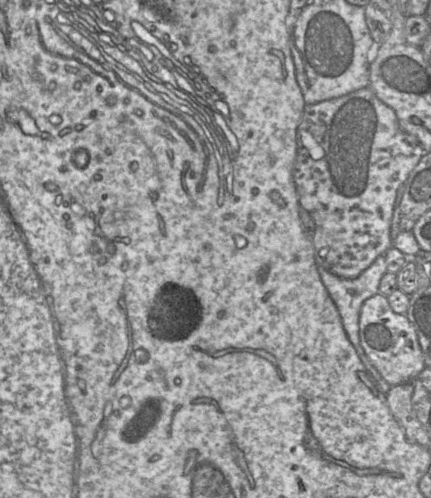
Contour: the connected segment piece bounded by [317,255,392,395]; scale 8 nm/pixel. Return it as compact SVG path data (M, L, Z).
M385 255L378 256L376 260L374 260L374 262L365 271L363 271L358 277L354 279L341 278L326 271L323 268L317 268L317 272L319 274L323 286L325 287L328 295L330 296L331 300L333 301L339 312L344 330L349 340L353 344L359 358L361 359L361 362L372 373L372 375L378 382L381 391L385 395L389 392L392 386L390 386L385 381L385 379L381 376L377 369L371 364L364 352L363 347L361 346L359 337L359 319L360 310L364 301L380 292L380 281L386 271L387 269Z

